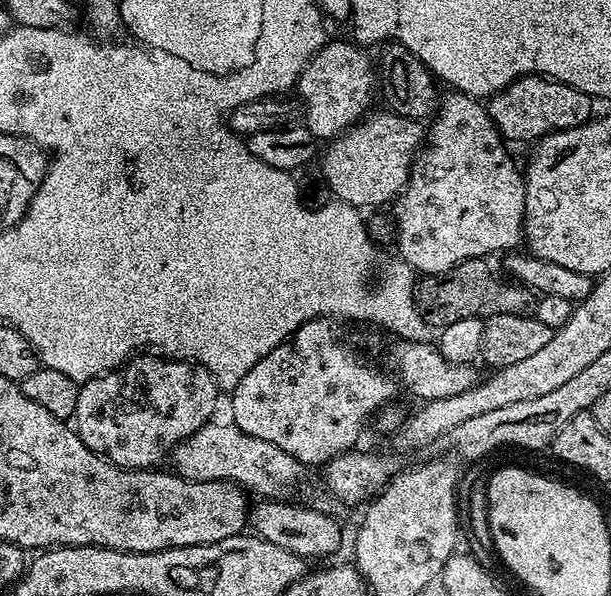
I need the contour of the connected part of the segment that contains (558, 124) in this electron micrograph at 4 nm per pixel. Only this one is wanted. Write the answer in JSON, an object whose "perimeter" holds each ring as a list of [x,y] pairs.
{"perimeter":[[[532,75],[518,77],[514,83],[507,85],[500,93],[494,93],[486,98],[487,114],[493,119],[497,131],[504,142],[528,141],[534,143],[547,133],[556,129],[568,129],[584,125],[592,120],[591,105],[593,99],[588,93],[577,91],[571,85],[560,81],[552,81],[550,77]]]}

